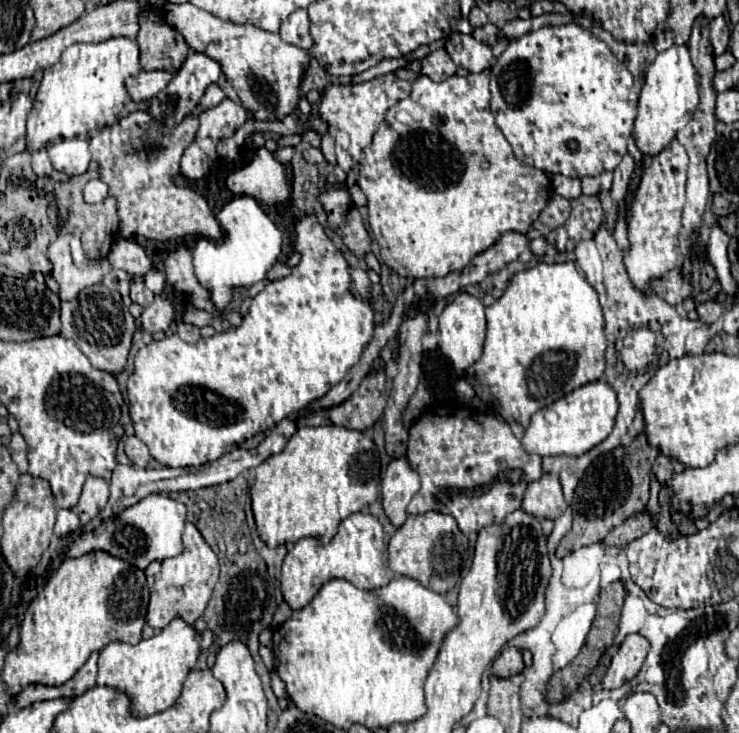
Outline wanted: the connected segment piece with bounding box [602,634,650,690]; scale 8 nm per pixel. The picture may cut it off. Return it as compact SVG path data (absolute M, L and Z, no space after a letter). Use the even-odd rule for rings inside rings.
M640 634L626 636L618 654L612 658L612 664L606 670L606 676L602 680L602 688L614 690L614 688L620 688L622 684L630 682L638 674L638 670L642 668L648 648L650 646L644 636L640 636Z

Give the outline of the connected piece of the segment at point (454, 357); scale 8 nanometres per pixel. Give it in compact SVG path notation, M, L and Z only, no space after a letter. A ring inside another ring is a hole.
M462 292L444 308L444 312L438 316L438 320L440 320L440 342L438 342L438 346L440 346L442 354L452 362L454 370L458 370L458 372L466 370L482 354L484 336L486 336L484 304L476 296Z

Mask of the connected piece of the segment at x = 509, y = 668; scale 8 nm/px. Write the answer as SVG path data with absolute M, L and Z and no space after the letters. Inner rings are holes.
M504 648L502 654L492 664L492 674L498 678L510 678L524 670L522 654L518 648Z

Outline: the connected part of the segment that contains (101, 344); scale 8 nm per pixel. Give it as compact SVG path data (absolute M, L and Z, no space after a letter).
M104 284L84 288L74 300L62 302L60 318L62 318L62 336L72 338L96 368L106 370L110 374L126 370L132 336L136 332L136 322L128 306L122 302L120 292L110 290Z

